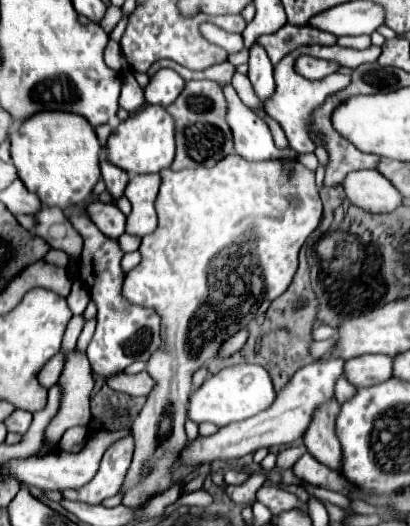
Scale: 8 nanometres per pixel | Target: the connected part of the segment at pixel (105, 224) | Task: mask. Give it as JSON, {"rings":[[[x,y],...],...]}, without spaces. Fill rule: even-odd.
{"rings":[[[89,202],[85,208],[89,220],[109,238],[119,238],[125,232],[125,216],[115,204]]]}

